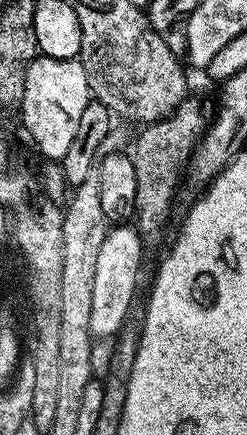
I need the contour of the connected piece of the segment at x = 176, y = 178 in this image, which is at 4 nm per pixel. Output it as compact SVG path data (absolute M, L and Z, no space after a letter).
M194 95L186 96L179 107L162 121L153 121L144 126L131 148L131 156L135 163L135 228L141 235L142 242L157 241L165 224L169 221L169 212L173 209L173 200L177 197L177 188L186 176L189 161L201 142L201 137L209 127L211 113Z

